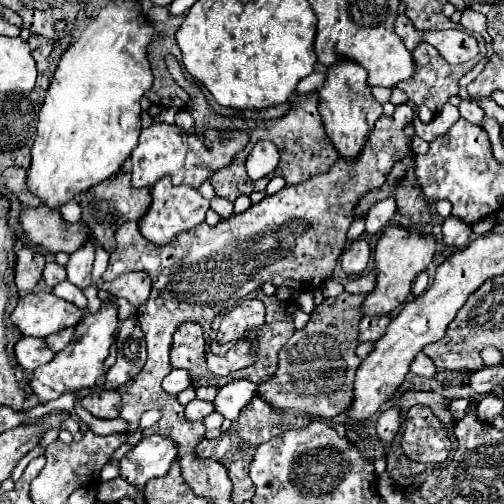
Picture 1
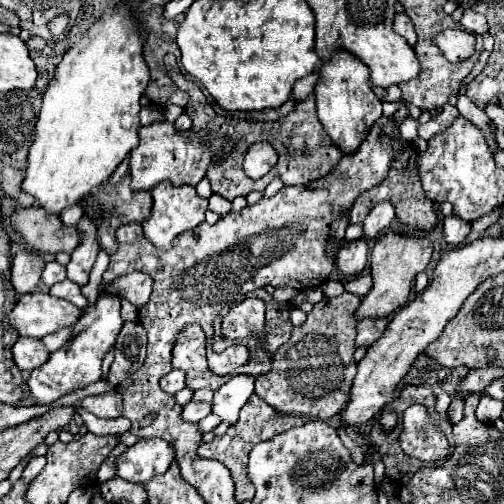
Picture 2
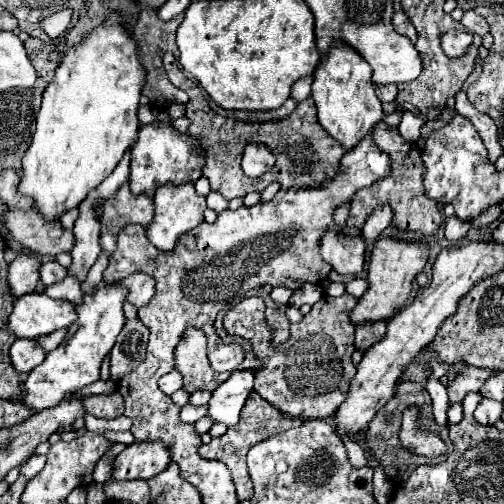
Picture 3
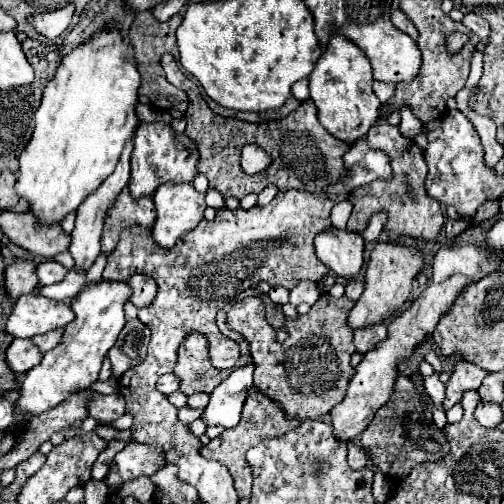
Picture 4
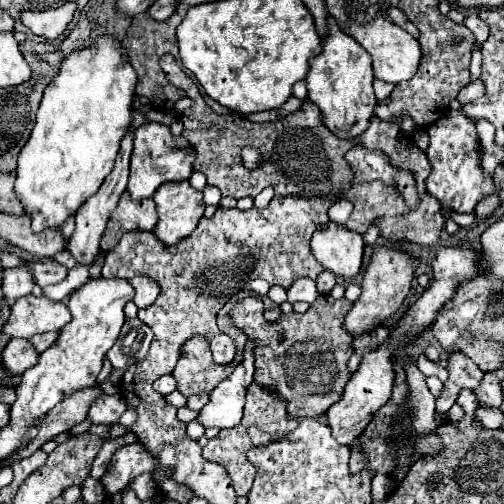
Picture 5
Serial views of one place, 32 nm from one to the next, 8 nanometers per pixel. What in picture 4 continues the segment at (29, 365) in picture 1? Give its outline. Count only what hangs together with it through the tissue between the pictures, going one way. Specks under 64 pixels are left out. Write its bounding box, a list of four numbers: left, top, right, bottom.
[6,338,42,374]

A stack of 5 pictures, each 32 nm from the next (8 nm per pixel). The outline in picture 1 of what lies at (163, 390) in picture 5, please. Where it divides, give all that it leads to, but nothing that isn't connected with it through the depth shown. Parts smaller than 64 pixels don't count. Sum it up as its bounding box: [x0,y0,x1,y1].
[162,370,190,394]

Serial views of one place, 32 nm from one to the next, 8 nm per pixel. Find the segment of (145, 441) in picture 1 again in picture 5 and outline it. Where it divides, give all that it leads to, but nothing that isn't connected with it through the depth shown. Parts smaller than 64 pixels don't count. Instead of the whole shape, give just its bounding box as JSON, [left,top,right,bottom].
[102,444,156,494]

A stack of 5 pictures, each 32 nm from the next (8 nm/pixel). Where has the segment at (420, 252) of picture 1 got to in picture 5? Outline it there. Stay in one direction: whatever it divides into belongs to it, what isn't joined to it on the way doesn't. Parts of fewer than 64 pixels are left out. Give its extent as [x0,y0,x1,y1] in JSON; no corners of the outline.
[344,246,416,336]

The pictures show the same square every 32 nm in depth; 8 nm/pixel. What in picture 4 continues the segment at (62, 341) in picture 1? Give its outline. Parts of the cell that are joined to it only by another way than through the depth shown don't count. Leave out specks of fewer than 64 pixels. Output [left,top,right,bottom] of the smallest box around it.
[32,330,62,352]

